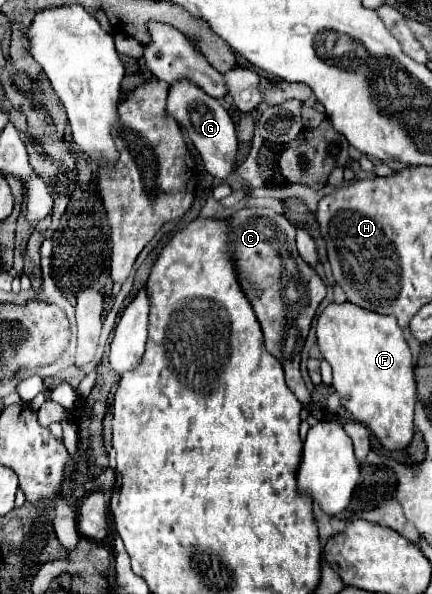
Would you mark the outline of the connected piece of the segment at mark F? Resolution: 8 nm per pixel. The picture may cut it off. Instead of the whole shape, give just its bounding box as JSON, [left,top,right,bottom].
[316,302,416,450]

